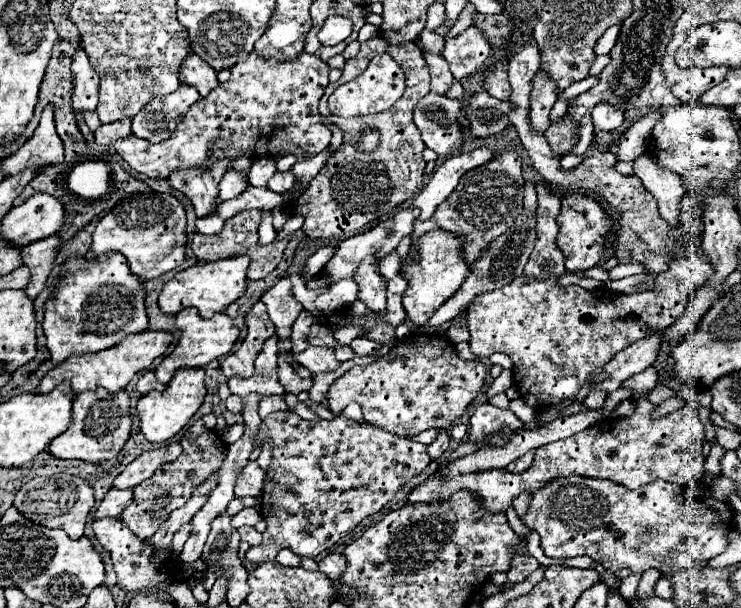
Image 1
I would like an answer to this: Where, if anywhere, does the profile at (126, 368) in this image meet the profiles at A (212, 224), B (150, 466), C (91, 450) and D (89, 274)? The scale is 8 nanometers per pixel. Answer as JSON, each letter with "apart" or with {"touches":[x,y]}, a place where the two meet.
{"A":"apart","B":"apart","C":{"touches":[100,387]},"D":{"touches":[103,349]}}

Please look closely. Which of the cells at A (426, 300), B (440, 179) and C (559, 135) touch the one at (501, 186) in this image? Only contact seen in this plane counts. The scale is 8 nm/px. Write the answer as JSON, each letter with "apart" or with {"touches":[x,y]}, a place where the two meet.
{"A":{"touches":[449,232]},"B":{"touches":[455,187]},"C":"apart"}

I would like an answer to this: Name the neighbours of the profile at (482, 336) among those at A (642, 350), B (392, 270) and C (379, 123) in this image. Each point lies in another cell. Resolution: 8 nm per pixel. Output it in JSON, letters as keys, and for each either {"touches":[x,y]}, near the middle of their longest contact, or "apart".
{"A":{"touches":[631,344]},"B":"apart","C":"apart"}

